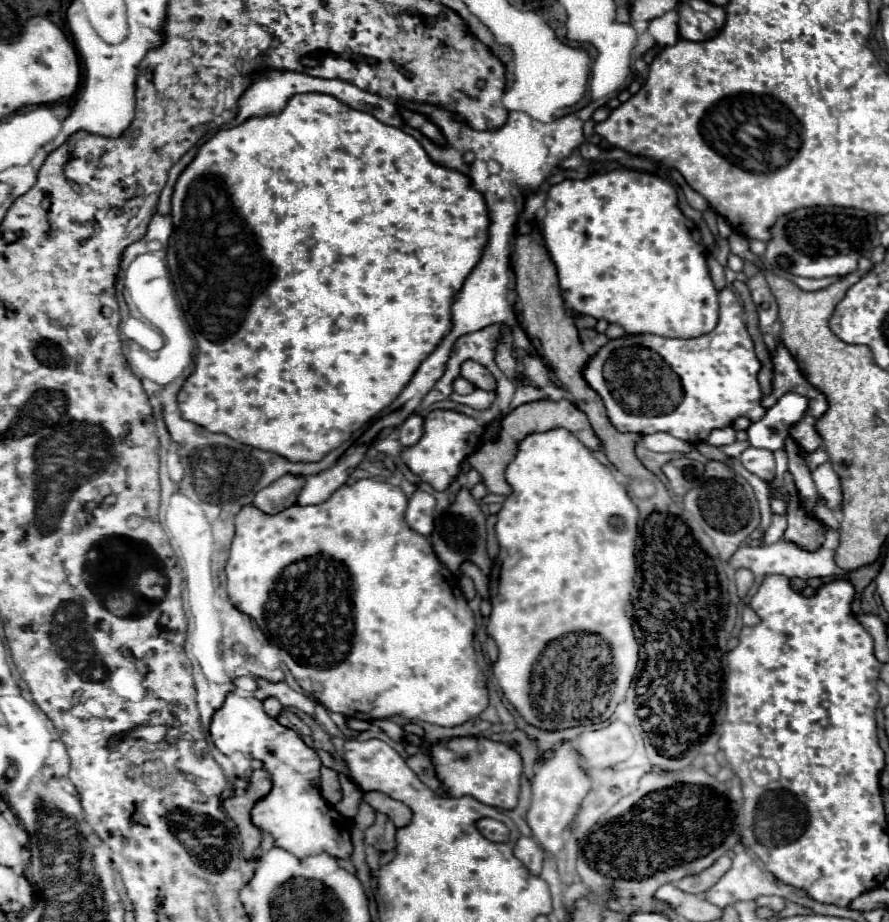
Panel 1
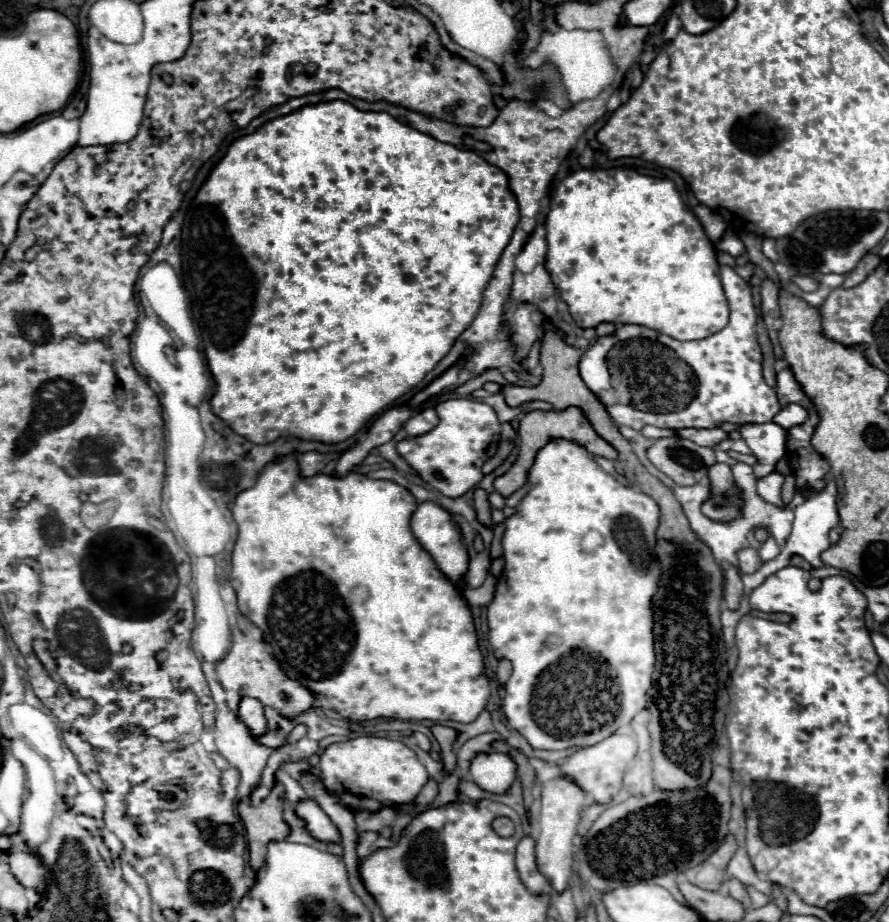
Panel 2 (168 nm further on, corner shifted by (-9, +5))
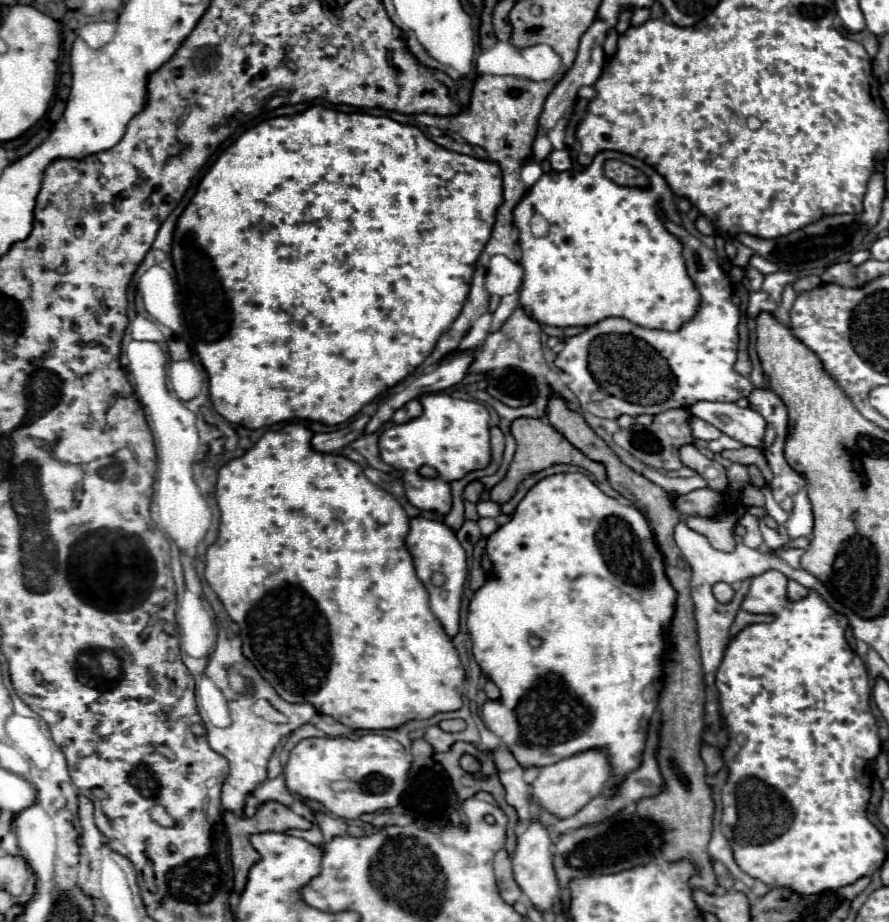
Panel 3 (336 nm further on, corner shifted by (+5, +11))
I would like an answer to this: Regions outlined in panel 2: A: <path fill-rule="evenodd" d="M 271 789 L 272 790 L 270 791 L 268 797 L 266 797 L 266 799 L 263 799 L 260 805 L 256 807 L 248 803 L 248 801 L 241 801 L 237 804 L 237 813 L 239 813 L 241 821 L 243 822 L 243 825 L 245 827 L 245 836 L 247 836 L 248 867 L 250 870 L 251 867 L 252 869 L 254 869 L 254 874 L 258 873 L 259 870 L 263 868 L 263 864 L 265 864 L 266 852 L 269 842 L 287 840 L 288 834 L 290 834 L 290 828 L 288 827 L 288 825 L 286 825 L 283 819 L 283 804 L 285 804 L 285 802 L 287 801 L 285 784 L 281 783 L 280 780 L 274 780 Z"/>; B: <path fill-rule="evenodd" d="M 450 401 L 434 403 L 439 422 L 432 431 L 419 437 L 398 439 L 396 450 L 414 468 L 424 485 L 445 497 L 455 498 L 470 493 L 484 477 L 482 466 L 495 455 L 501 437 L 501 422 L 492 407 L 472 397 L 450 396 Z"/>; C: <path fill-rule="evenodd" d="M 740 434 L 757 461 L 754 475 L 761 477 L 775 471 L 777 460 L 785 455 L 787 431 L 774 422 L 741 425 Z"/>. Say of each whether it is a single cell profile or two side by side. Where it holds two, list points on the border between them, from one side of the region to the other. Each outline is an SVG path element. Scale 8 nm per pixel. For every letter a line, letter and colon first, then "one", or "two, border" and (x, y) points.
A: one
B: one
C: one

